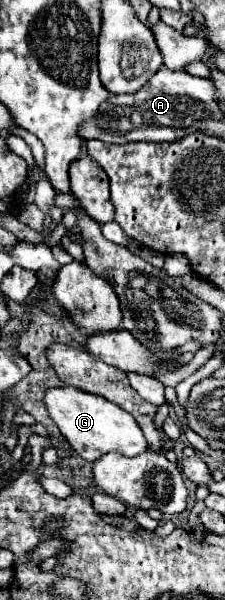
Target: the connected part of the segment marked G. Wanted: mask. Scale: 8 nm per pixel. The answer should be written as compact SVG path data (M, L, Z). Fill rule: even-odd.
M59 386L59 388L47 388L43 402L49 418L55 422L61 436L69 442L73 452L83 460L95 462L99 456L111 450L123 452L125 456L137 456L147 450L143 432L141 428L137 428L133 416L129 416L129 412L117 408L117 404L97 394L89 394L73 386Z

